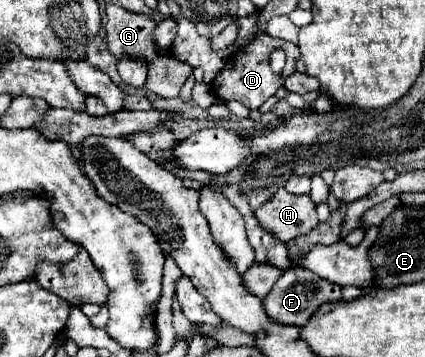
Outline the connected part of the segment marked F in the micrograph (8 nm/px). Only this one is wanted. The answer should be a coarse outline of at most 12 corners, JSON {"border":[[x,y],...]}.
{"border":[[295,265],[263,299],[277,323],[303,327],[339,285]]}

